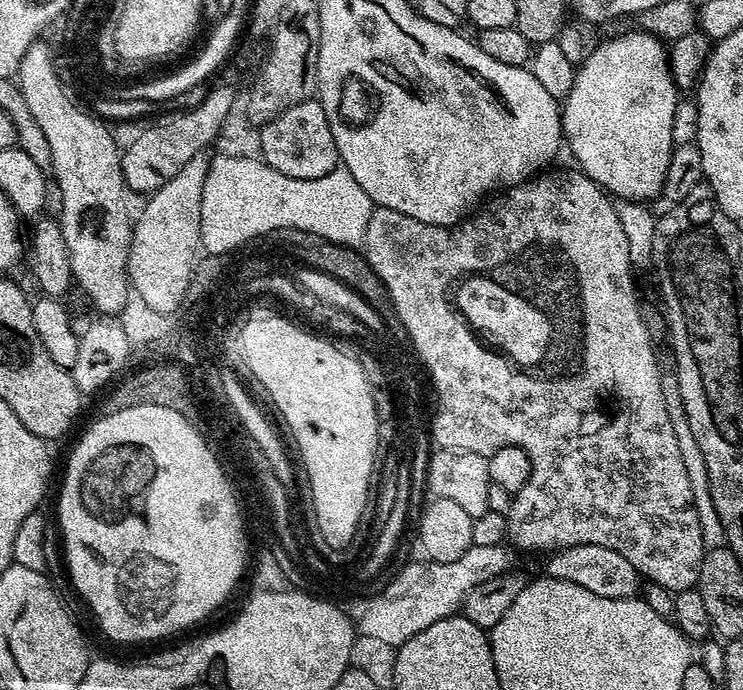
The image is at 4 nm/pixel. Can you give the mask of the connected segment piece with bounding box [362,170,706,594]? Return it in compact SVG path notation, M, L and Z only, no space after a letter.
M579 170L550 171L501 191L498 196L500 200L494 201L485 212L477 211L463 222L446 228L418 222L418 218L398 214L398 210L376 208L366 230L363 254L370 266L374 266L378 278L382 278L386 290L390 290L390 298L398 310L398 318L402 318L402 326L406 326L408 336L415 337L420 352L423 352L435 373L434 381L439 385L440 392L439 408L430 420L430 436L435 447L455 452L463 450L486 457L502 450L502 446L518 446L526 450L532 467L530 482L526 482L526 486L513 495L512 508L507 514L508 536L517 549L551 554L570 546L606 546L610 550L618 550L618 554L622 554L622 558L626 558L626 562L630 562L630 566L634 566L645 581L657 583L668 592L675 594L697 587L706 551L702 526L694 506L692 483L682 462L682 450L678 450L678 437L674 435L674 426L670 422L670 410L666 410L660 381L662 367L656 361L652 332L640 309L640 296L636 293L636 276L632 273L634 265L625 231L609 193L589 176Z

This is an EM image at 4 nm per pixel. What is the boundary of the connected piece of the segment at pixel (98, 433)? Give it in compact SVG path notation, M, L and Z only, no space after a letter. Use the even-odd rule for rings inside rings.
M130 406L130 407L129 407L129 408L127 408L127 409L126 409L126 410L118 410L118 411L117 411L117 412L110 412L110 413L107 413L107 414L104 414L104 415L101 415L101 417L102 417L102 418L101 418L101 420L96 420L96 421L94 421L94 422L93 422L93 424L92 424L92 425L90 425L90 426L89 426L89 428L88 428L88 429L86 429L86 430L85 430L85 432L84 432L84 433L82 433L82 434L81 434L81 436L80 436L80 441L78 441L78 442L77 442L77 444L76 444L76 449L74 449L74 450L73 450L73 452L72 452L72 457L70 457L70 458L69 458L69 460L68 460L68 469L66 469L66 470L65 470L65 472L64 472L64 485L62 485L62 486L61 486L61 488L60 488L60 528L59 528L59 527L58 527L58 532L59 532L59 535L60 535L60 536L61 536L61 537L62 537L62 556L63 556L63 559L64 559L64 560L65 560L65 561L66 561L66 568L67 568L67 564L68 564L68 572L69 572L69 574L70 574L70 575L72 575L72 584L73 584L73 586L74 586L74 587L76 587L76 592L77 592L77 594L78 594L78 595L80 595L80 596L81 596L81 598L82 598L82 599L84 599L84 600L85 600L85 602L86 602L86 603L88 603L88 608L89 608L89 610L90 610L90 611L92 611L92 616L93 616L93 618L94 618L94 619L96 619L96 620L97 620L97 622L98 622L98 623L100 623L100 628L101 628L101 630L102 630L102 631L104 631L104 632L105 632L105 634L106 634L106 635L108 635L108 636L109 636L109 638L110 638L110 639L112 639L112 640L117 640L117 642L118 642L118 643L120 643L120 644L140 644L140 643L142 643L142 642L143 642L143 640L160 640L160 639L162 639L162 638L163 638L163 636L168 636L168 635L170 635L170 634L171 634L171 632L180 632L180 631L182 631L182 630L183 630L183 628L188 628L188 627L190 627L190 626L191 626L191 624L196 624L196 623L198 623L198 622L199 622L199 620L204 620L204 619L206 619L206 618L207 618L207 616L208 616L208 615L210 615L210 614L211 614L211 612L212 612L212 611L214 611L214 610L215 610L215 608L216 608L216 607L218 607L218 606L219 606L219 604L220 604L220 603L222 603L222 602L223 602L223 600L224 600L224 599L226 599L226 598L227 598L227 596L228 596L228 595L230 595L230 594L231 594L231 592L232 592L232 591L234 591L234 590L235 590L235 588L236 588L236 583L238 583L238 582L239 582L239 580L240 580L240 575L242 575L242 574L243 574L243 572L244 572L244 575L245 575L245 572L246 572L246 566L245 566L245 570L244 570L244 563L246 563L246 562L247 562L247 564L248 564L248 563L249 563L249 560L250 560L250 554L249 554L249 558L248 558L248 532L247 532L247 531L248 531L248 530L249 530L249 529L248 529L248 528L247 528L247 527L246 527L246 525L245 525L245 524L243 524L243 522L242 522L242 521L240 521L240 512L236 512L236 500L232 500L232 492L228 492L228 484L224 484L224 476L220 476L220 468L216 468L216 455L217 455L217 453L216 453L216 452L215 452L215 451L214 451L214 448L213 448L213 445L211 445L211 444L208 444L208 443L207 443L207 441L205 441L205 440L204 440L204 436L203 436L203 434L202 434L202 432L201 432L201 429L200 429L200 428L199 428L199 427L197 427L197 425L194 425L194 424L192 424L192 423L191 423L191 422L190 422L190 421L188 421L188 420L187 420L187 418L186 418L186 417L185 417L185 416L183 416L183 415L182 415L182 414L178 414L178 410L170 410L170 409L169 409L169 408L167 408L167 407L166 407L166 406Z

